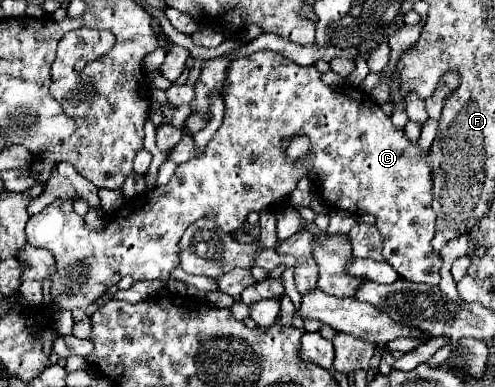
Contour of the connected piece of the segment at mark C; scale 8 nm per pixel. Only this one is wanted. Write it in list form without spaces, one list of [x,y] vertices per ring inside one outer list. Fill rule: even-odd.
[[[259,50],[251,56],[233,60],[227,68],[227,80],[221,92],[225,102],[223,124],[215,132],[205,154],[187,164],[179,164],[167,185],[153,189],[149,198],[137,196],[133,206],[119,210],[101,230],[91,230],[85,224],[85,218],[73,210],[71,200],[55,200],[43,212],[29,217],[25,228],[27,243],[35,248],[45,248],[55,256],[55,268],[49,278],[53,302],[41,304],[49,320],[65,310],[73,312],[73,322],[85,320],[87,306],[127,274],[133,280],[169,280],[169,272],[179,264],[179,240],[189,224],[207,216],[215,220],[223,232],[233,232],[243,226],[251,210],[274,209],[272,206],[291,194],[299,178],[309,172],[317,176],[317,186],[319,190],[325,190],[325,200],[329,200],[333,208],[355,216],[373,214],[377,218],[377,230],[387,240],[387,244],[383,244],[383,258],[401,278],[431,286],[439,284],[441,258],[437,258],[431,248],[431,238],[435,234],[431,164],[427,154],[421,152],[417,144],[409,142],[403,130],[391,124],[391,118],[371,96],[351,86],[325,86],[313,64],[297,66],[271,50]],[[299,130],[311,138],[311,158],[309,166],[297,168],[295,162],[281,152],[281,140],[295,136]]]

